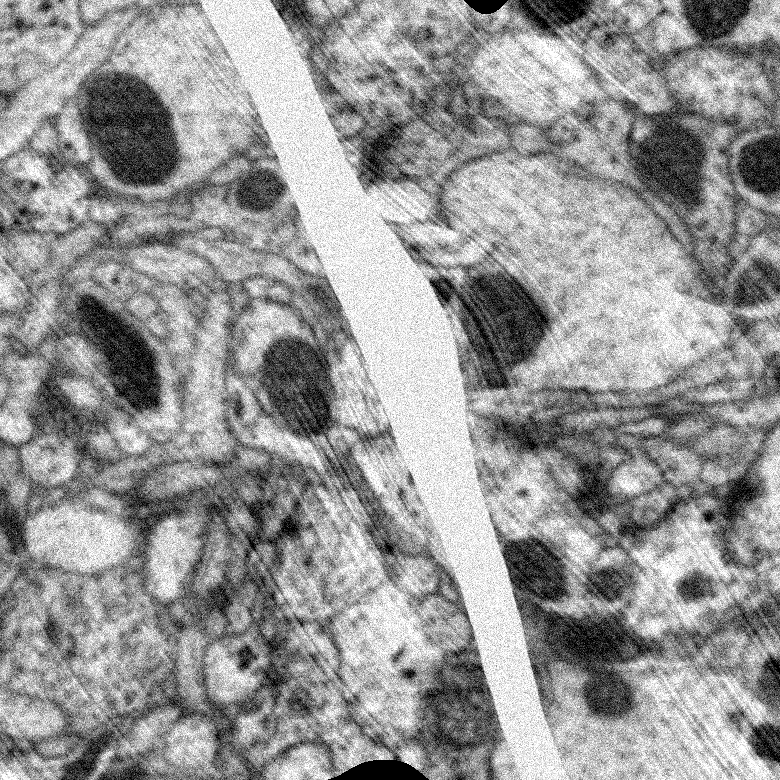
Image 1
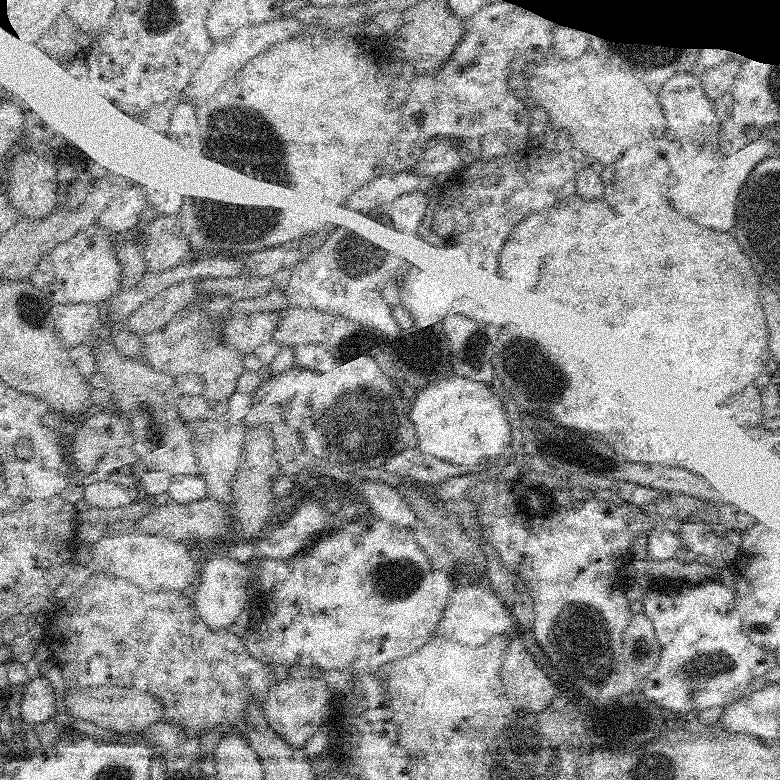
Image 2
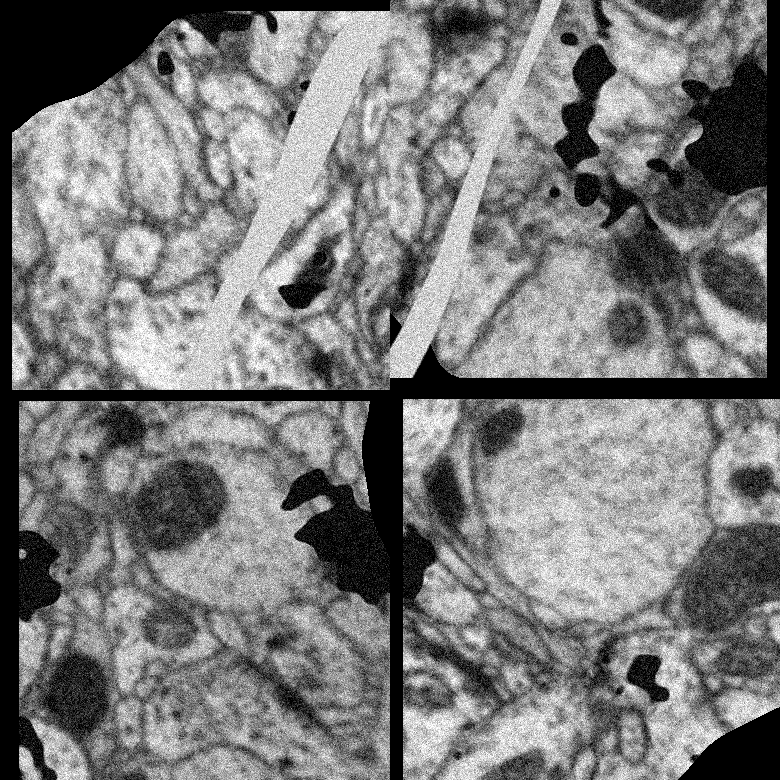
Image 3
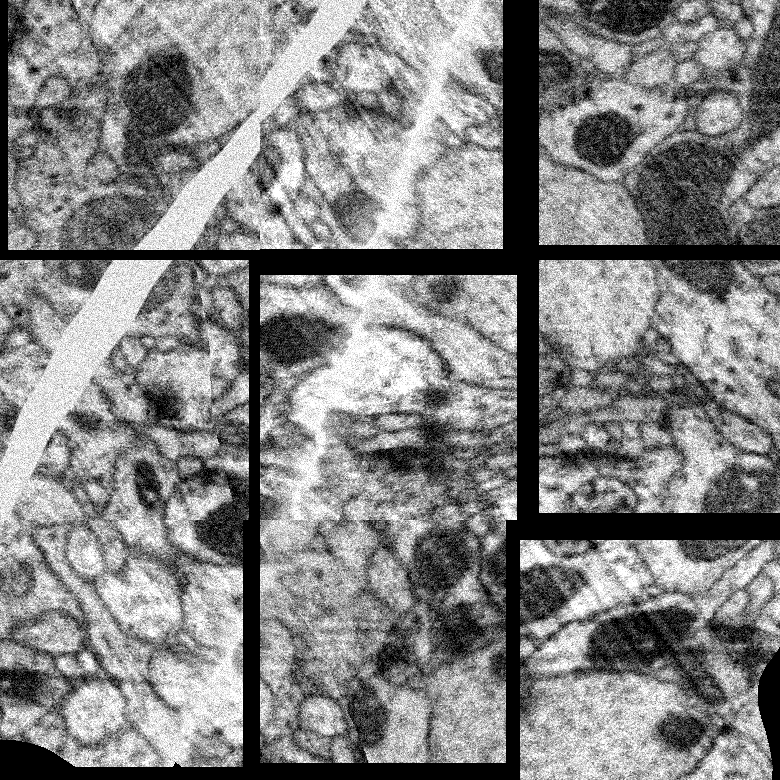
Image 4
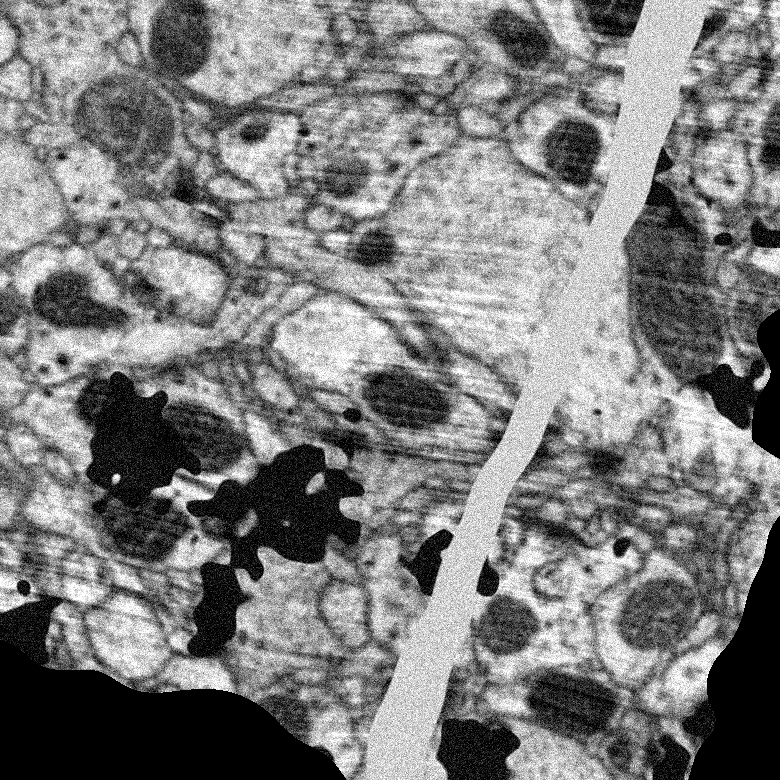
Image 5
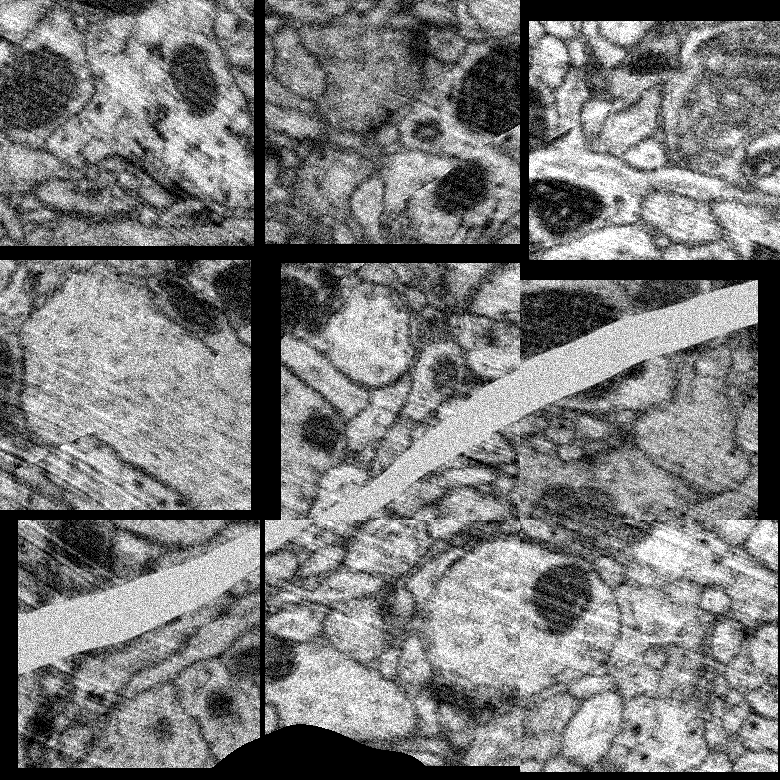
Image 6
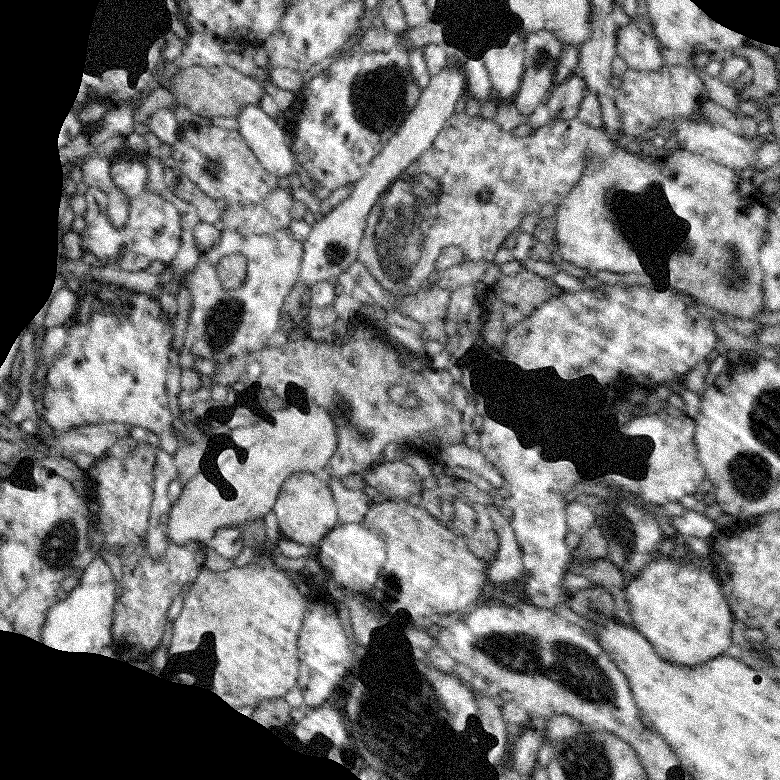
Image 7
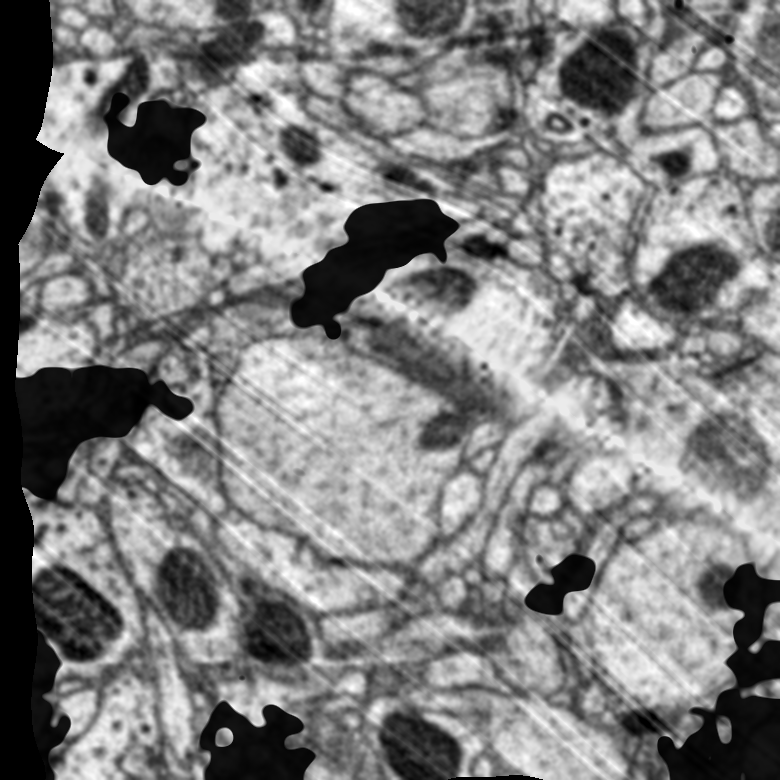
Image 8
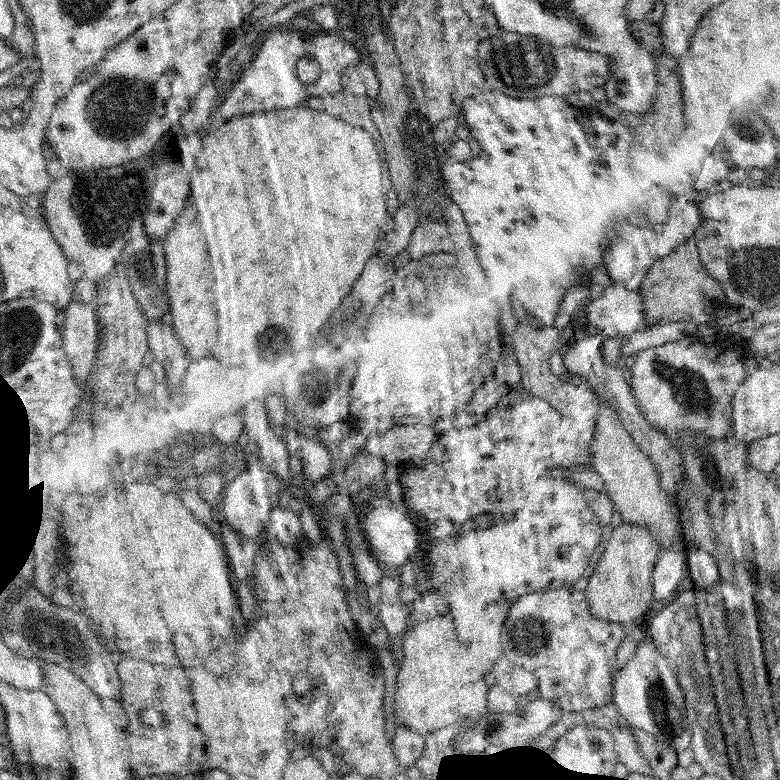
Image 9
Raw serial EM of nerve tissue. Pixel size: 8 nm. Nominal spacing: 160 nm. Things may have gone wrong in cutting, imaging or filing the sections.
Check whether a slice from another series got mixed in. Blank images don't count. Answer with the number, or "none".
7

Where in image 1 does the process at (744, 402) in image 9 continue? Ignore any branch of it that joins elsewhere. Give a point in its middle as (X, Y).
(299, 778)

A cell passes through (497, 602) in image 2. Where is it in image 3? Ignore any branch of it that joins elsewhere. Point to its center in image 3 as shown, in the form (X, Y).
(656, 63)

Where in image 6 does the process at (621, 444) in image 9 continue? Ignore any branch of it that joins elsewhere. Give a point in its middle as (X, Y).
(635, 122)

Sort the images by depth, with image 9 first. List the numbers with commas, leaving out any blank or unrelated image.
9, 8, 6, 5, 4, 3, 2, 1

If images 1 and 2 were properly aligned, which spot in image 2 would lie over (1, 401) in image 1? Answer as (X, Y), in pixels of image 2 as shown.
(26, 463)

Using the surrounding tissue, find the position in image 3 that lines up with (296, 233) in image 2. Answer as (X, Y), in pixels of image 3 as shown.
(164, 573)

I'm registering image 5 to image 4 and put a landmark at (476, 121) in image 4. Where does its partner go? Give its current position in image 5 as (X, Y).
(496, 112)

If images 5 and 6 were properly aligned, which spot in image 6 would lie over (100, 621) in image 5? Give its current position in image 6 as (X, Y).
(533, 31)

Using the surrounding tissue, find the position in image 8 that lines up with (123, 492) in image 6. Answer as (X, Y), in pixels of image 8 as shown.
(322, 580)

